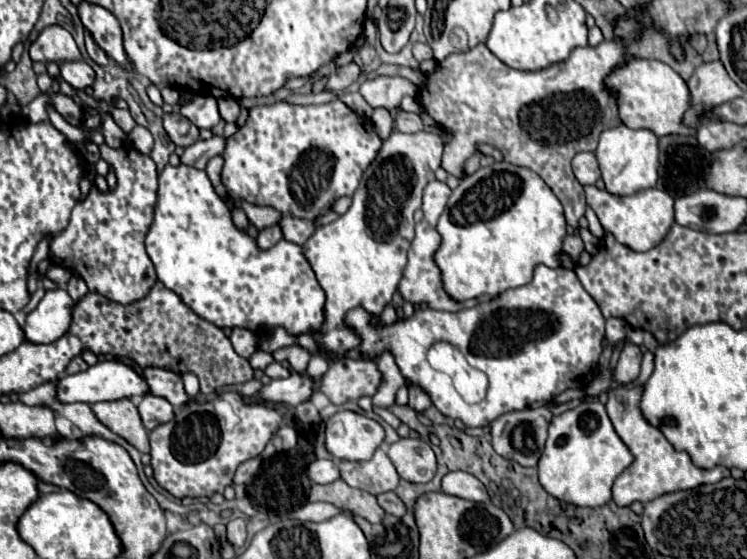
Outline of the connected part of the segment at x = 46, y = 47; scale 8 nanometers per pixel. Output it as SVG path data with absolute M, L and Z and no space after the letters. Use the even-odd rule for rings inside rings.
M51 25L39 33L39 37L31 43L29 55L33 61L75 61L81 59L81 53L75 45L73 35L61 25Z

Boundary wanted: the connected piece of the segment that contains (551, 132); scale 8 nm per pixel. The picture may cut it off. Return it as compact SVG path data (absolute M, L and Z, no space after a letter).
M603 41L597 47L577 47L571 51L567 59L553 63L541 71L511 69L503 61L499 61L487 49L485 43L479 43L477 47L465 53L449 55L441 63L437 63L435 71L427 75L425 85L419 89L419 105L429 113L429 117L437 125L441 125L451 135L451 139L445 143L443 149L443 163L441 163L443 169L461 179L463 163L465 159L477 153L477 145L479 143L493 145L503 153L503 161L535 171L551 187L555 197L561 201L567 223L573 229L577 229L579 217L583 217L587 203L581 185L567 185L567 171L571 159L577 153L595 151L601 131L619 125L615 101L611 99L611 95L607 95L603 87L603 79L607 71L613 71L619 63L625 61L625 57L627 51L613 41Z

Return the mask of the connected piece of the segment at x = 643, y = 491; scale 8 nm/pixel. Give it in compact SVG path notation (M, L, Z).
M613 387L609 391L609 399L605 403L607 415L621 437L621 441L627 445L627 449L633 455L633 463L615 479L613 483L613 501L619 507L629 507L633 501L653 501L659 495L695 489L705 483L717 483L719 479L725 479L729 475L729 469L725 467L713 467L713 469L699 469L691 463L689 455L683 451L675 451L671 443L663 437L663 433L649 423L643 423L643 415L639 415L639 387L627 389L627 387Z

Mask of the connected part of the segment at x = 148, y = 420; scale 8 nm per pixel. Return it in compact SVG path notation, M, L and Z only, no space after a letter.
M147 393L147 395L141 397L137 409L139 409L139 415L141 415L143 427L147 431L153 431L157 425L167 423L167 421L171 421L175 417L173 415L173 405L167 399L155 397L151 393Z

